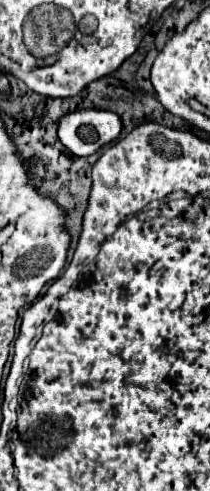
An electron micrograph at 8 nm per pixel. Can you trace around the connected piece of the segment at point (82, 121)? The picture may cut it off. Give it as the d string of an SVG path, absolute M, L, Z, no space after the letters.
M84 109L68 113L60 119L58 137L78 157L88 157L100 147L116 141L122 131L122 121L112 111Z

